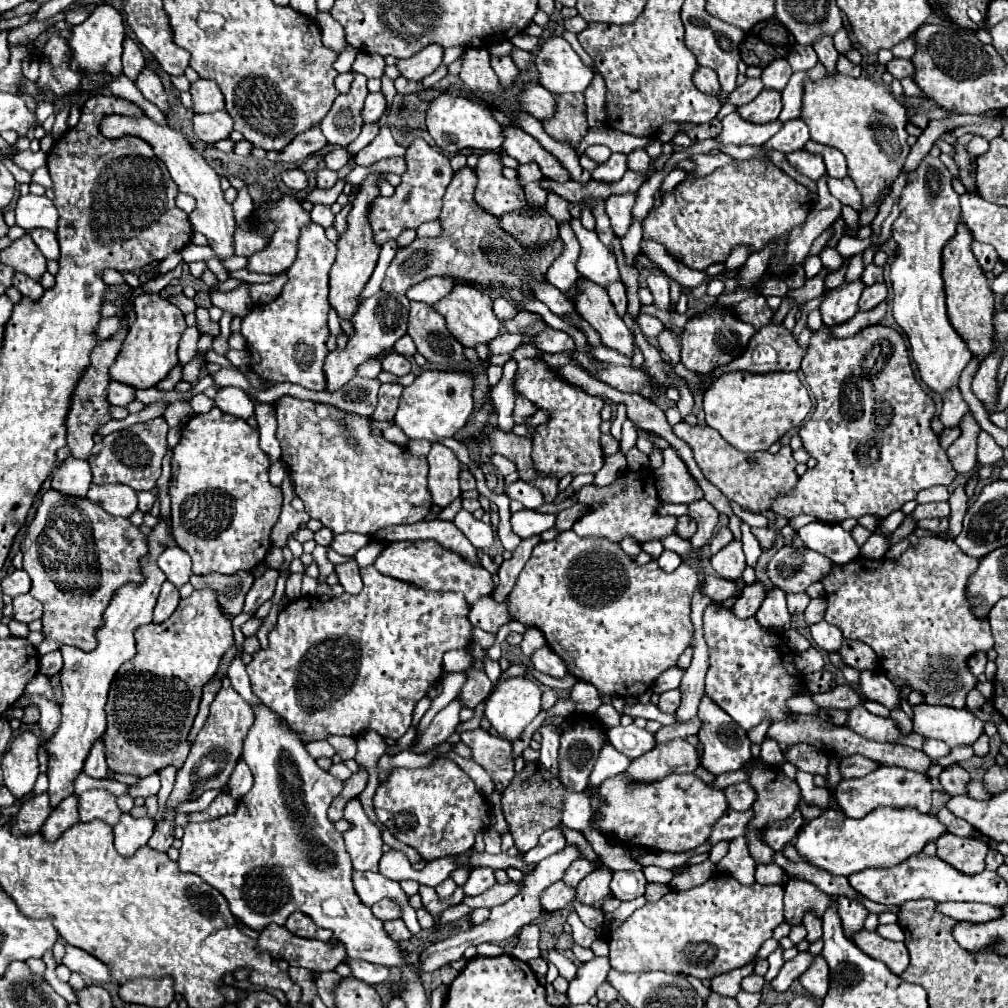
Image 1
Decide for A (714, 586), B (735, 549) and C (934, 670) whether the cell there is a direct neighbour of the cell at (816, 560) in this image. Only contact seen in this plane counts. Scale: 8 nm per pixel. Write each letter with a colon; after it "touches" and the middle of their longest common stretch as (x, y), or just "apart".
A: apart
B: apart
C: touches (827, 572)

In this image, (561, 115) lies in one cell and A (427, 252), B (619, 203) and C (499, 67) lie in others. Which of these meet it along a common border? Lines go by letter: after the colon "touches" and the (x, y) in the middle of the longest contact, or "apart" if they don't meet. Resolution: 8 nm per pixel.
A: apart
B: apart
C: apart

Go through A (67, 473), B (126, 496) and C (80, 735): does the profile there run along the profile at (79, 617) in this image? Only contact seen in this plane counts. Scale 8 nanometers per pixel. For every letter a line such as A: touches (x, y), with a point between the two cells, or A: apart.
A: touches (68, 495)
B: touches (104, 509)
C: touches (109, 602)

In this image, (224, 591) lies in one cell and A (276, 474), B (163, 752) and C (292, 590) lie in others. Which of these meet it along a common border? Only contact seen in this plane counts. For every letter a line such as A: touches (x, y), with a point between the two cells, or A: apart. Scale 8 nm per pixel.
A: apart
B: touches (217, 600)
C: apart

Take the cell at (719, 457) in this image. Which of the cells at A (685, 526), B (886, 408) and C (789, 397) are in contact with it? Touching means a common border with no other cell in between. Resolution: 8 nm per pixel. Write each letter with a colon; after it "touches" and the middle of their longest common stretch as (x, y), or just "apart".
A: apart
B: touches (783, 494)
C: touches (731, 444)

